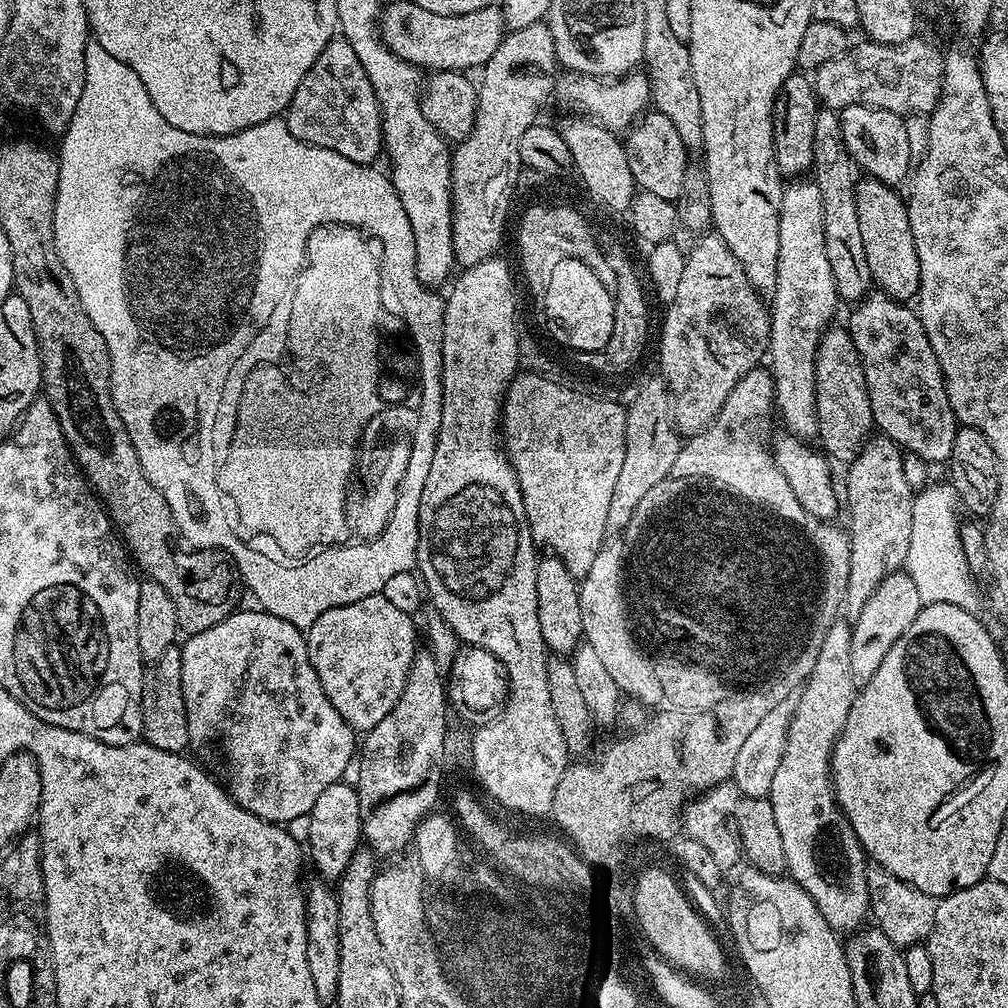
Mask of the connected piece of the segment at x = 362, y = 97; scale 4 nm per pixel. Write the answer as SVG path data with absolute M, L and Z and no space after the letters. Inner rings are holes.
M333 38L326 42L322 54L314 58L314 66L306 70L306 78L298 82L294 90L294 98L288 103L286 119L290 134L307 144L313 144L326 150L334 150L334 154L342 154L342 158L350 158L350 162L372 164L376 155L382 152L382 117L380 103L374 94L374 86L370 86L370 78L366 78L366 70L362 70L362 62L358 62L358 54L354 54L354 46L343 38Z

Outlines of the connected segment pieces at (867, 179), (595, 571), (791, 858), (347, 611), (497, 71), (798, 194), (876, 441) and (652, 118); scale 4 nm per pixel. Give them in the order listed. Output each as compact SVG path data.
M865 175L857 179L856 201L858 202L858 227L862 233L862 246L866 250L866 262L870 265L873 285L885 292L890 298L901 302L912 302L920 291L920 267L918 266L918 250L914 250L914 234L910 230L910 214L905 197L896 193L897 189L884 184L874 177Z
M606 542L590 566L590 574L579 581L580 605L582 606L583 639L594 646L610 678L620 688L625 697L633 696L644 704L659 705L660 686L652 668L640 660L640 652L634 647L634 632L624 627L624 608L620 608L620 542Z
M847 619L830 626L817 661L798 692L786 750L766 797L774 806L782 847L786 849L787 875L810 894L822 918L840 934L857 931L870 916L864 848L832 791L832 751L858 691L854 678L850 678L851 637L852 625Z
M377 594L346 606L334 606L334 610L326 610L326 614L319 616L306 629L310 666L314 666L314 674L318 674L318 682L322 682L326 698L330 698L330 706L334 706L334 710L338 710L338 714L342 714L357 733L367 734L371 728L378 726L378 722L394 710L394 702L398 702L406 686L412 657L418 651L416 624L412 620L415 619L409 613L397 610L384 595Z
M547 23L511 29L503 42L494 50L490 62L482 69L484 77L478 80L478 106L476 121L466 139L451 149L452 153L452 229L454 230L454 254L461 269L473 268L478 262L493 259L504 240L504 227L508 224L508 207L512 204L512 191L518 188L521 162L518 142L522 134L537 123L540 107L555 93L558 79L558 61L554 50L554 38Z
M798 178L787 183L780 203L778 218L778 274L776 287L770 292L770 338L766 364L772 374L776 391L775 407L784 418L785 428L791 435L803 440L815 439L817 430L817 394L814 366L816 365L817 344L823 336L840 299L834 274L831 273L830 262L827 261L825 246L825 226L822 215L822 196L815 181Z
M883 434L869 435L864 441L856 459L847 465L848 481L842 484L842 492L848 495L846 500L846 512L852 519L850 535L852 545L850 546L850 586L846 586L846 612L849 617L855 618L866 606L870 594L878 590L878 586L892 572L899 572L905 567L908 551L910 550L910 522L912 521L912 501L914 493L905 479L903 470L903 458L905 453L900 449L889 436Z
M652 110L645 113L626 134L624 145L627 150L627 162L637 187L644 192L655 194L658 198L670 201L677 199L682 190L682 181L688 165L688 149L678 135L678 130L661 112Z

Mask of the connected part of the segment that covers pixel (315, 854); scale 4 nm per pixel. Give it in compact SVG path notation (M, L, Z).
M341 782L326 786L318 802L314 802L308 811L310 830L306 839L306 852L310 864L316 867L321 881L336 882L340 875L350 866L354 854L362 844L362 829L360 826L360 803L355 787L351 783Z

